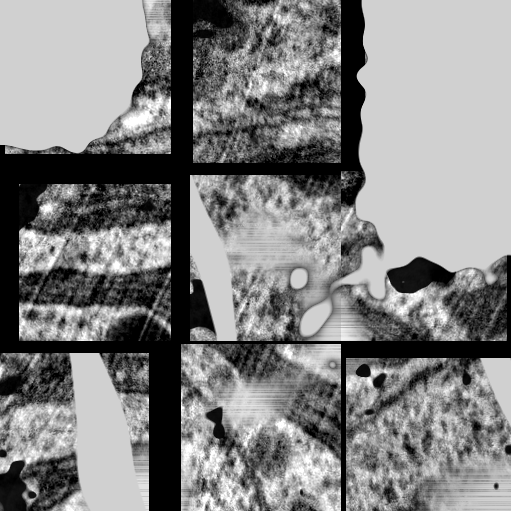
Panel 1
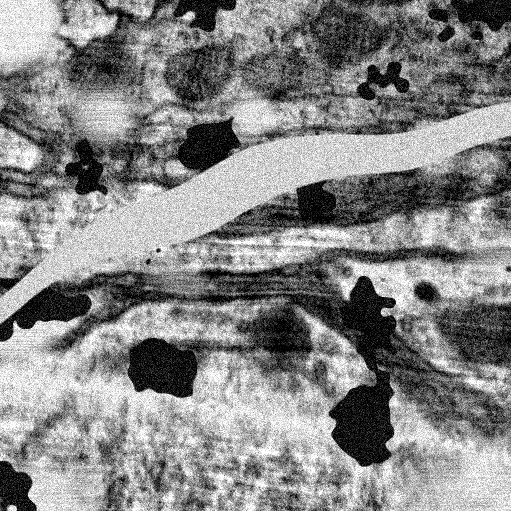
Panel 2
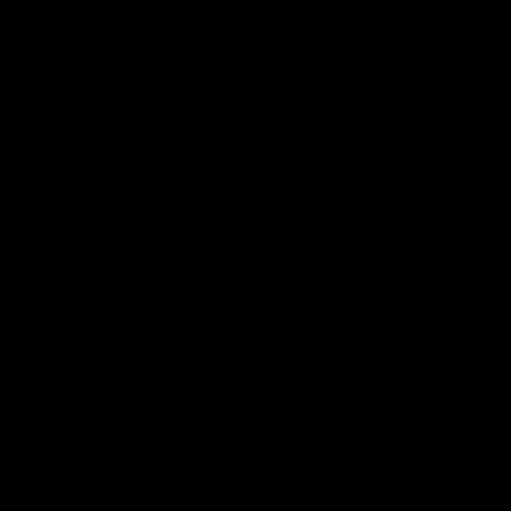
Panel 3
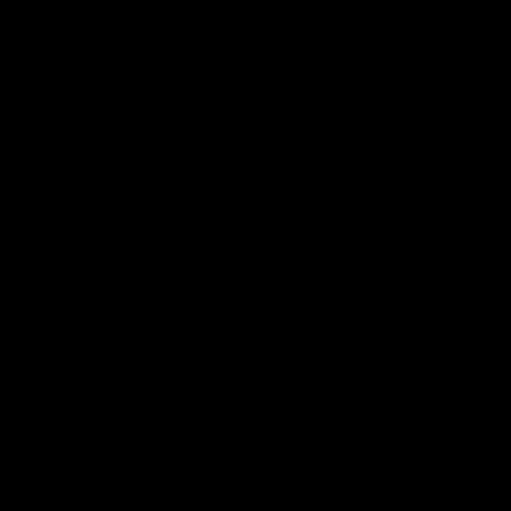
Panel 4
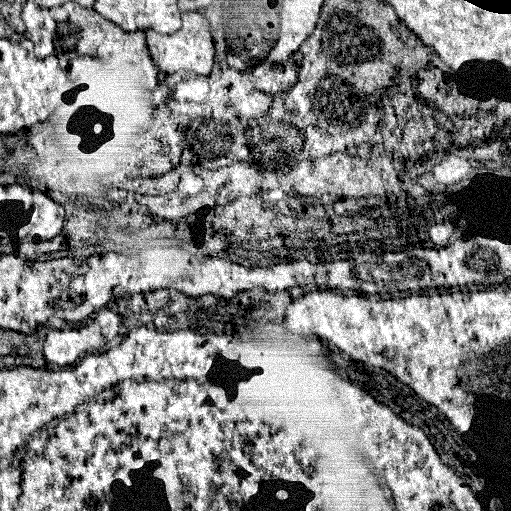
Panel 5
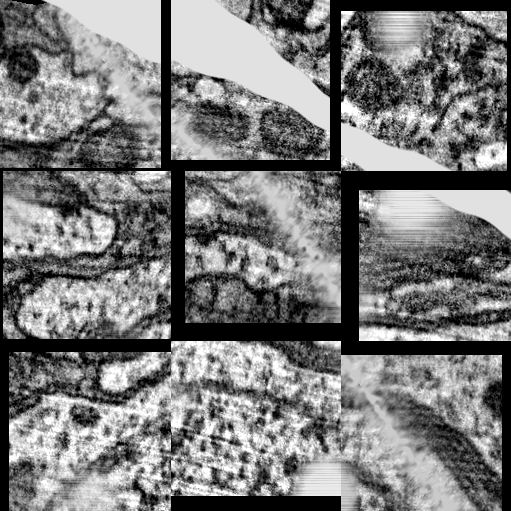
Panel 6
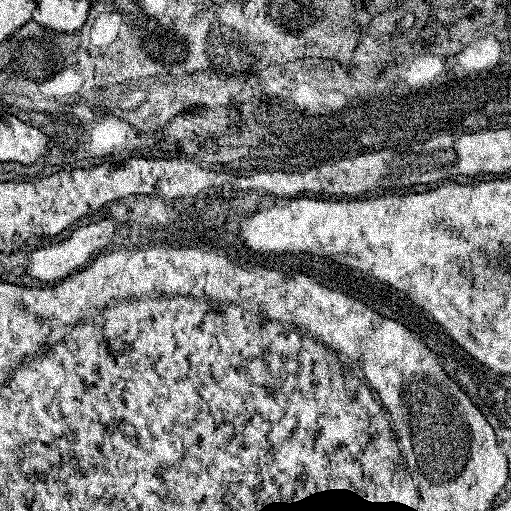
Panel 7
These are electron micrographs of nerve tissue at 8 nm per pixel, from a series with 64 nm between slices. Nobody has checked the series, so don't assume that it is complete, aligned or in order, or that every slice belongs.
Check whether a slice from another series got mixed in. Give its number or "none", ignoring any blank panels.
none

